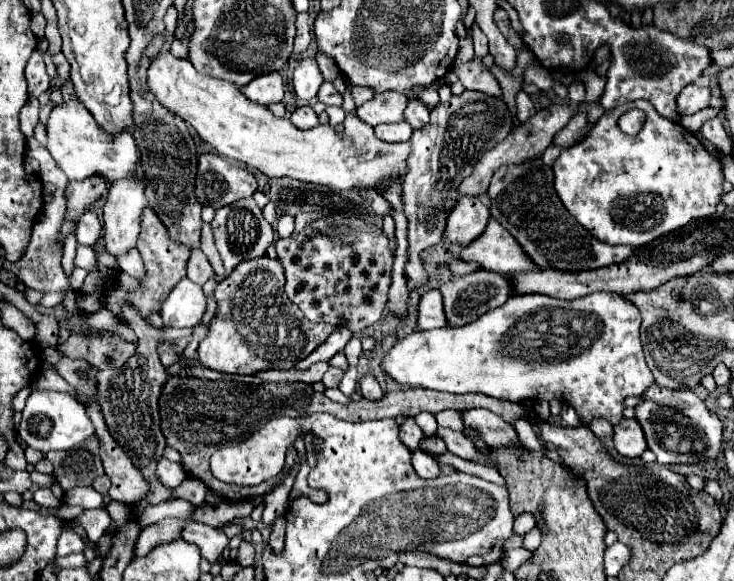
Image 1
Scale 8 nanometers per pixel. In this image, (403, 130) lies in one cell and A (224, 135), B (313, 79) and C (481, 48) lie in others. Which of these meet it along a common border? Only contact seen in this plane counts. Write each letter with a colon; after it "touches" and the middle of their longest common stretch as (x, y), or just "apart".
A: touches (387, 141)
B: apart
C: apart

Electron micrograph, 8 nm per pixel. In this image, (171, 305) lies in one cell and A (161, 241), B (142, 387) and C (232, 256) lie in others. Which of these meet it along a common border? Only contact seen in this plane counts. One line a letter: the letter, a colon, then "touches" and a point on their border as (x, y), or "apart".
A: touches (168, 293)
B: touches (178, 328)
C: apart

